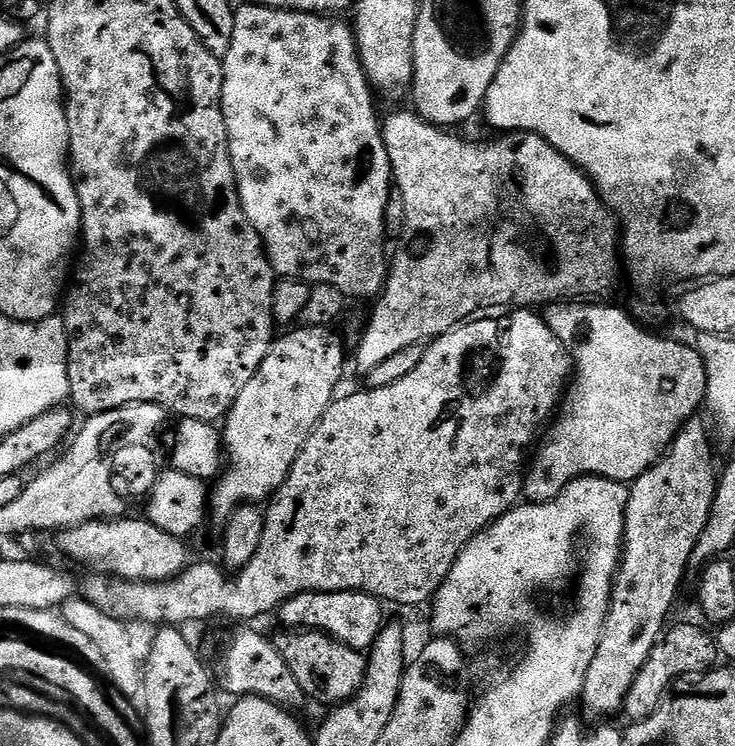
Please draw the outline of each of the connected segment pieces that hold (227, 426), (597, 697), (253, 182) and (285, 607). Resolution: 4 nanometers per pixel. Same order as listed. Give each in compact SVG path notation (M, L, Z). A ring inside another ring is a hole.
M296 326L285 331L288 332L285 336L283 333L272 341L272 349L266 354L262 366L258 366L254 378L246 382L246 390L238 394L234 406L223 421L222 448L226 453L226 467L210 492L211 519L226 522L235 508L267 501L286 482L302 446L306 446L316 423L337 395L336 383L344 376L344 344L339 334L332 331L336 330L331 327Z
M693 418L688 421L687 424L681 428L680 432L676 437L672 439L672 445L668 448L667 452L664 453L663 456L660 457L659 460L656 461L655 464L652 465L650 470L646 470L643 474L635 480L635 482L631 485L629 494L628 494L628 505L626 506L626 514L624 515L624 547L620 554L620 567L616 569L616 581L612 584L612 601L610 602L610 606L608 607L608 613L606 614L606 622L602 626L602 630L600 631L600 637L598 638L598 650L594 650L594 658L590 662L590 666L586 670L586 682L582 686L582 690L580 691L578 700L579 703L584 703L584 708L589 712L592 716L600 716L596 718L612 718L608 716L612 716L617 712L617 714L623 713L624 711L624 699L626 698L626 694L630 694L630 686L634 686L634 678L638 678L638 670L642 670L642 666L646 662L646 658L650 658L650 654L654 650L654 646L656 643L660 641L660 637L662 633L665 631L666 625L669 623L668 620L668 611L672 608L672 603L676 600L676 595L680 592L680 583L684 580L684 571L689 571L690 565L692 563L692 555L694 554L694 546L698 546L698 534L702 534L702 530L706 530L706 518L710 518L710 506L714 502L714 494L716 493L716 481L718 479L718 464L716 468L716 464L712 461L712 444L708 441L708 428L706 425L700 421L700 418Z
M258 2L239 5L236 8L234 38L230 42L230 50L222 57L224 81L220 105L224 111L228 149L234 166L236 189L240 195L242 210L250 226L254 226L254 230L262 238L264 251L268 253L268 261L272 263L272 269L277 277L303 280L309 285L338 286L338 290L342 290L344 296L357 296L358 299L364 300L367 296L379 297L388 282L390 256L389 253L384 253L384 224L386 225L388 202L394 196L394 181L390 158L384 145L382 120L379 115L376 117L376 104L372 101L374 89L364 73L353 29L349 25L347 28L340 20L343 19L332 14L289 12L279 8L267 8Z
M303 592L280 605L278 617L280 616L283 627L325 632L350 645L352 649L364 652L371 649L386 622L382 608L384 608L383 603L367 592L349 593L347 598L341 592ZM345 600L348 600L348 614Z

